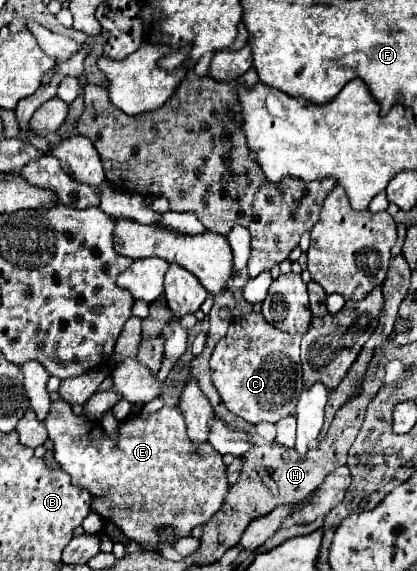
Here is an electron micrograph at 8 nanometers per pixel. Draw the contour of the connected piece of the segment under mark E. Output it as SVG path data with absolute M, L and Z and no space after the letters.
M56 400L50 404L50 412L44 420L48 438L54 444L54 458L62 466L64 472L72 476L74 486L86 488L94 498L92 510L106 520L112 520L130 540L138 542L142 548L160 550L158 548L158 526L172 526L176 536L190 536L192 528L210 520L222 506L224 496L230 488L226 478L226 466L222 466L222 456L208 444L192 444L186 434L186 424L178 408L162 408L150 416L130 416L120 422L112 416L112 410L102 418L102 426L90 422L88 418L76 416L64 400Z

